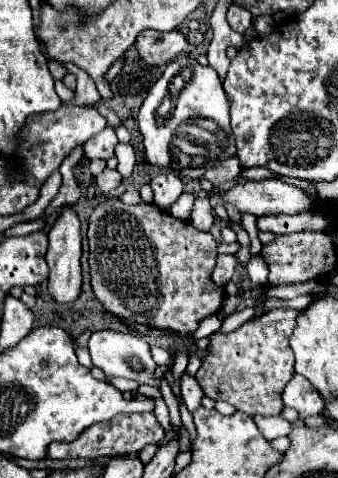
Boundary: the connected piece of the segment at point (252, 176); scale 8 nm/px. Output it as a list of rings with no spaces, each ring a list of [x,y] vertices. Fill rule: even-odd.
[[[255,167],[250,169],[242,170],[242,175],[248,181],[261,181],[264,179],[276,179],[278,174],[271,172],[271,170],[267,170],[267,168],[263,167]]]

